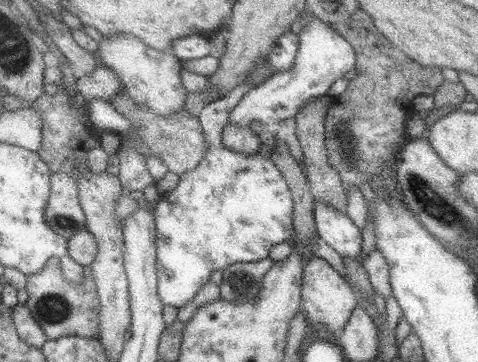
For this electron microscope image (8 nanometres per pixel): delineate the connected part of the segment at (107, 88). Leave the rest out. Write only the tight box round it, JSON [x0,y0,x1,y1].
[75,65,123,103]

